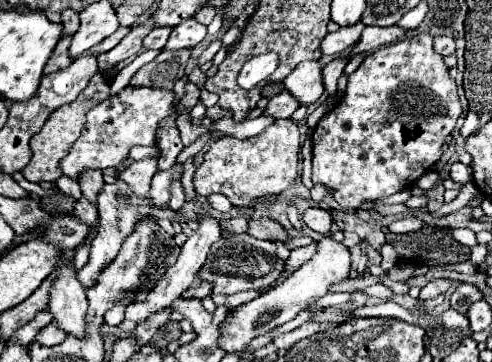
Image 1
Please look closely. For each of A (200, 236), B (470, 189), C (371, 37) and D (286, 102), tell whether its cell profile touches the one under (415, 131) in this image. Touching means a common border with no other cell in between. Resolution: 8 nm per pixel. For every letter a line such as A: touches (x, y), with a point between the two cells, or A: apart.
A: apart
B: apart
C: touches (390, 43)
D: apart

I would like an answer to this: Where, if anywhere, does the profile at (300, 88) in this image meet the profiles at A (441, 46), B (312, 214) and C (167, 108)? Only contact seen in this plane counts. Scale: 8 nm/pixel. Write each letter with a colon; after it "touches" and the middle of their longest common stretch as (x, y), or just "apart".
A: apart
B: apart
C: apart

